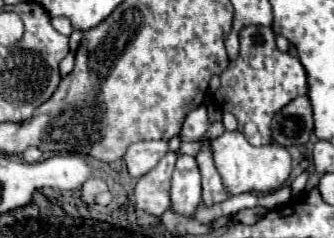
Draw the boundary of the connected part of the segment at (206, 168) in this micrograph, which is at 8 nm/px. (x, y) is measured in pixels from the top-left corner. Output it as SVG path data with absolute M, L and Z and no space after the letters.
M207 146L197 156L197 164L199 164L199 172L201 172L201 182L203 182L203 204L213 206L213 204L227 200L229 194L225 190L219 172L213 166L213 158L211 158L211 152Z

